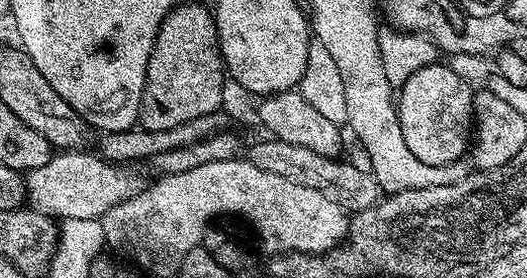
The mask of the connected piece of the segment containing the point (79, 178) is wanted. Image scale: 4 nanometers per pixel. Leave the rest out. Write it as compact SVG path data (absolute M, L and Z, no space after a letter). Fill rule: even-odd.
M80 148L56 152L49 162L42 164L42 168L27 171L26 198L32 201L29 202L31 209L56 220L100 220L111 206L141 189L142 181L132 168L124 164L113 164L101 158L99 153L84 152Z

